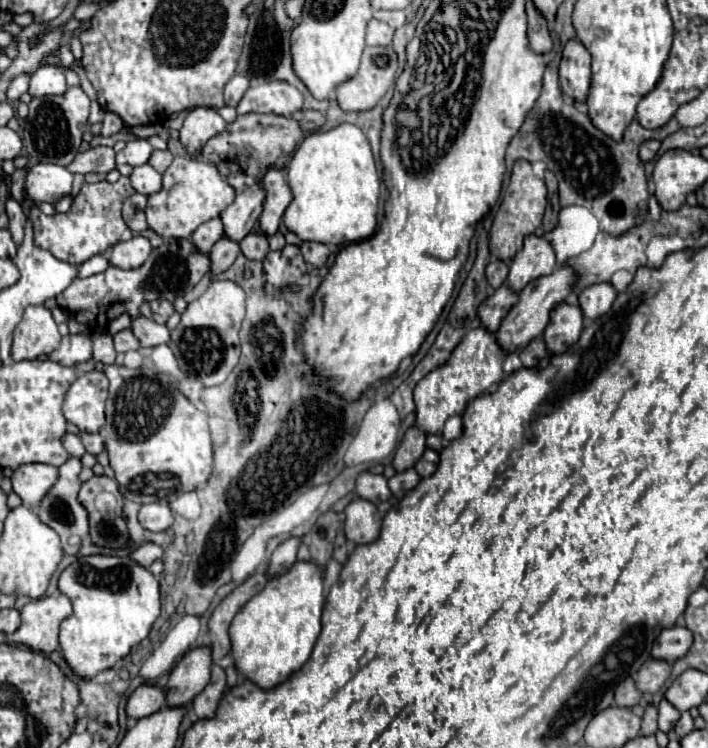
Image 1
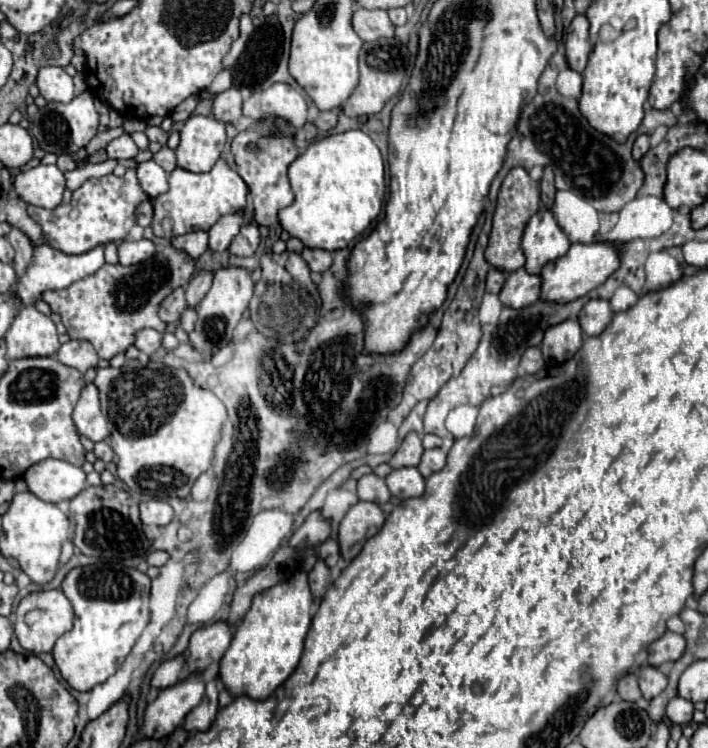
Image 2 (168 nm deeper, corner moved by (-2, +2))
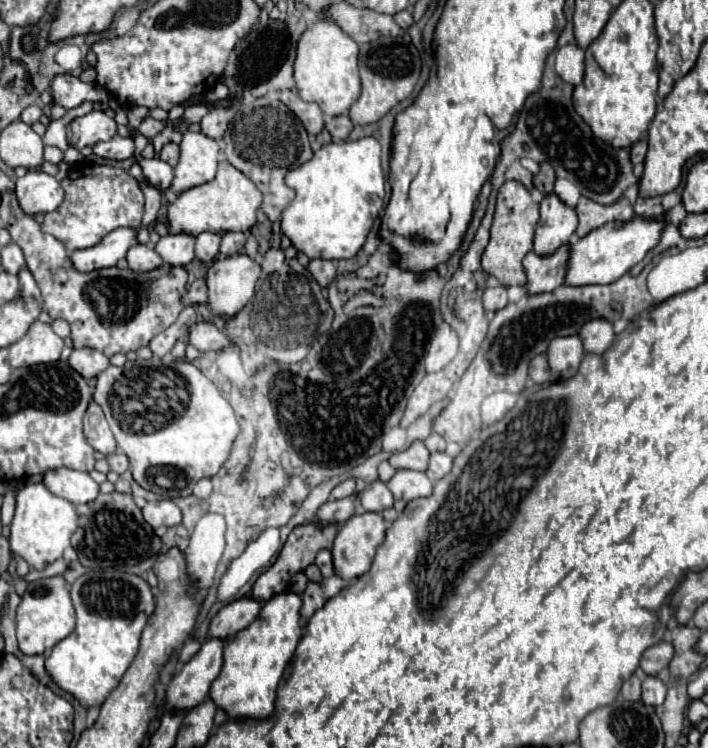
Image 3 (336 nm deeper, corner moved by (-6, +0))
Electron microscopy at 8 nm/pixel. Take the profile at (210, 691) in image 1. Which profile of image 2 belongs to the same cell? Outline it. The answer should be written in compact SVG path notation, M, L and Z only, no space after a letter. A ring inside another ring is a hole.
M217 679L209 681L205 685L205 697L203 701L185 717L185 723L183 727L187 731L205 731L211 727L215 715L217 715L217 709L219 709L219 703L217 703L217 697L219 697L219 691L217 691Z

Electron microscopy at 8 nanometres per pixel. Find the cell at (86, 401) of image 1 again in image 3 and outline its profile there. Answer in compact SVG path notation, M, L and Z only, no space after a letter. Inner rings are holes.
M97 403L89 405L85 419L83 419L83 429L85 429L85 437L87 437L89 445L95 451L103 453L105 457L115 453L115 449L117 449L115 437L113 437L109 423L107 423L107 419L105 419L105 415Z

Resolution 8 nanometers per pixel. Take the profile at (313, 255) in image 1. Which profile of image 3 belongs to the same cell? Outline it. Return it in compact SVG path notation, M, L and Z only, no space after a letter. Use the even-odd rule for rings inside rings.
M313 259L309 263L309 273L313 275L313 279L325 289L329 283L333 283L335 279L335 263L333 261L325 261L325 259Z

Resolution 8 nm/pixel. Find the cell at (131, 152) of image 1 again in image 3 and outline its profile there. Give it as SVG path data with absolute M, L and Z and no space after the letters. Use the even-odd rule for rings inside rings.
M115 135L113 139L109 139L109 141L105 141L105 143L97 143L97 145L93 147L93 153L95 153L97 157L103 157L103 159L123 161L123 159L133 157L135 145L133 145L133 139L131 139L131 137L119 137L119 135Z

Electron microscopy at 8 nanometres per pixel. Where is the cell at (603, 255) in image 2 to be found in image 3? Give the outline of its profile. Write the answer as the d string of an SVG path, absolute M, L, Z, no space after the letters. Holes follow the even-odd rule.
M635 215L625 223L607 223L597 231L591 231L587 237L571 243L571 255L567 263L567 285L605 285L617 281L625 275L633 265L637 265L661 239L661 231L665 229L667 219L663 217L641 217Z

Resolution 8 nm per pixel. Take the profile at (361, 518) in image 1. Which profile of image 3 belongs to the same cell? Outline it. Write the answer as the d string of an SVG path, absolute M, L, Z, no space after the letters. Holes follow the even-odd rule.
M379 513L353 515L345 521L331 549L335 575L351 581L369 571L377 547L385 541L385 531L387 523Z

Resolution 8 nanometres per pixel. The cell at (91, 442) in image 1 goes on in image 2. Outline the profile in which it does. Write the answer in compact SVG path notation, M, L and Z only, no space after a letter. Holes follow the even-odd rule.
M99 441L99 443L95 443L93 453L95 453L97 459L101 459L101 461L105 461L105 463L113 461L113 449L111 449L109 441Z

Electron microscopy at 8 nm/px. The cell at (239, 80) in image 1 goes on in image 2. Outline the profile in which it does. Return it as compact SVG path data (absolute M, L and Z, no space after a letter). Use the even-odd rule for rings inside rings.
M229 87L227 91L219 93L213 101L213 117L227 123L235 123L239 117L241 117L241 103L243 103L243 97L241 97L241 91L237 87Z

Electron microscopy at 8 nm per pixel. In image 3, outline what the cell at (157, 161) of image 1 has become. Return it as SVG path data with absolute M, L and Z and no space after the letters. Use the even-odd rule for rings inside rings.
M167 143L167 145L161 149L159 157L161 157L163 161L167 161L171 167L175 167L175 165L179 163L179 145L177 145L177 143Z

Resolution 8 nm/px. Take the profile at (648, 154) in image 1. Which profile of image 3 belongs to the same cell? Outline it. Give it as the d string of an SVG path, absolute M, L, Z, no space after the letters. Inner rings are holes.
M639 141L631 147L631 163L635 165L635 169L639 169L643 165L645 153L647 153L647 141Z

